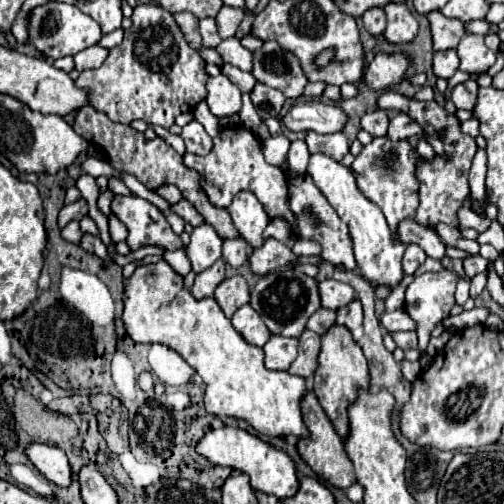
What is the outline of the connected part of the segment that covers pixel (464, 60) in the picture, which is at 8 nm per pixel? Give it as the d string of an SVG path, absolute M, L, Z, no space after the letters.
M466 34L456 48L460 56L460 70L470 74L486 72L496 62L496 52L484 44L484 36Z

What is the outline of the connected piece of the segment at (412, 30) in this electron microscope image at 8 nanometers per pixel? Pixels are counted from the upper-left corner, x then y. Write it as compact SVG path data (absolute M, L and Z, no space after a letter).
M390 2L384 6L386 18L388 18L388 26L386 26L386 40L398 44L398 42L410 42L414 40L416 32L418 32L418 22L416 18L410 14L406 4L398 4L398 2Z

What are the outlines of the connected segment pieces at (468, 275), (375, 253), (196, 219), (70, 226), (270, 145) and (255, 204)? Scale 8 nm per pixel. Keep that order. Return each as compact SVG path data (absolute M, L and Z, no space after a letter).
M464 258L462 262L464 262L464 278L466 280L472 280L476 274L484 272L486 266L488 266L488 262L478 262L478 260L472 260L472 258Z
M312 154L310 162L308 162L308 172L314 180L314 184L320 188L320 192L328 198L328 202L334 206L334 210L338 212L338 216L348 222L350 228L350 236L354 240L354 256L356 256L356 264L358 264L358 274L376 290L378 286L386 286L386 288L394 288L400 284L400 280L404 278L402 272L402 254L406 250L404 244L396 242L392 238L390 226L382 214L382 210L370 202L356 186L356 178L352 174L352 170L336 160L332 160L330 156L324 154Z
M180 200L178 204L174 204L174 212L180 214L192 226L200 226L204 222L204 218L198 214L198 210L194 210L194 206L188 200Z
M76 220L68 222L68 224L62 228L62 238L68 240L68 242L80 244L80 236L82 236L82 230L80 230L80 224L78 224Z
M280 134L280 136L270 136L262 142L262 150L264 150L264 158L266 162L284 168L286 160L288 160L288 148L290 148L290 140Z
M238 192L228 206L228 212L234 220L236 230L246 238L254 248L262 246L262 232L270 222L268 212L252 192Z

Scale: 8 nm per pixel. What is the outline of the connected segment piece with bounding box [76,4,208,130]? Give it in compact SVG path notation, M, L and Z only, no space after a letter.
M138 4L132 14L132 26L124 30L124 42L110 50L106 62L98 70L80 72L76 86L86 90L90 106L104 112L114 122L130 124L132 120L140 118L146 124L158 124L168 130L175 123L176 114L194 108L206 98L206 80L208 74L204 72L204 60L200 58L198 50L188 46L172 14L158 4Z

